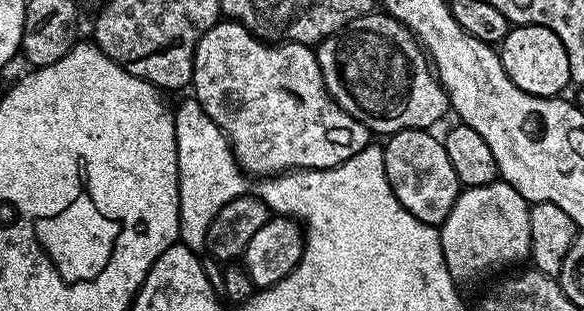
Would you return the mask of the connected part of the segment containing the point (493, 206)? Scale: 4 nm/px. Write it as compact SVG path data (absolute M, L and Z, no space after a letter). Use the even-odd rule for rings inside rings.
M497 178L486 186L464 188L438 231L442 254L453 280L472 280L499 264L516 264L529 259L530 204L514 186Z

